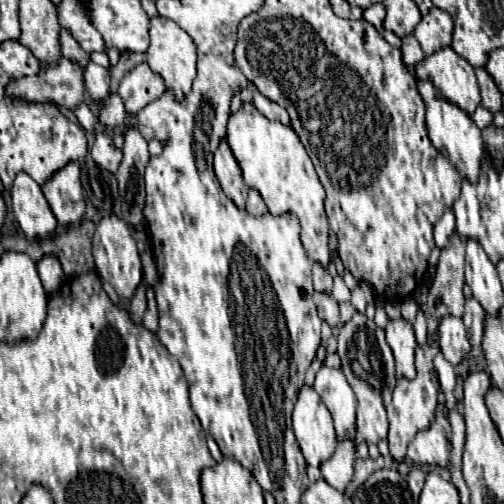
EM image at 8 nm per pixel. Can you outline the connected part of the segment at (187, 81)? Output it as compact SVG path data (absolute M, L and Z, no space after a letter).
M154 17L150 21L150 47L148 47L148 65L150 69L162 77L166 91L174 95L176 101L182 101L192 87L194 75L196 75L196 47L194 41L186 31L182 31L174 21L166 17Z

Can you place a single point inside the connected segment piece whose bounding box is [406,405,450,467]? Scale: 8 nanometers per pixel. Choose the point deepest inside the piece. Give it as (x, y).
(432, 447)

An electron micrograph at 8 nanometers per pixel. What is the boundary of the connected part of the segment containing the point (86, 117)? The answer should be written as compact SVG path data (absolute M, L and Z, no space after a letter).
M80 103L80 105L78 105L78 107L74 107L72 111L74 111L76 119L80 121L80 125L82 125L86 131L90 131L90 129L92 129L92 125L94 125L94 121L96 121L96 117L94 117L94 113L90 111L88 103Z

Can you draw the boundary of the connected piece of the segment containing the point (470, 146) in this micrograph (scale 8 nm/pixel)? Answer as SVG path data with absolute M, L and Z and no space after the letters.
M416 79L416 87L418 87L418 93L420 93L420 97L424 101L424 107L426 107L426 129L428 129L428 137L430 137L432 145L452 165L458 167L462 177L476 183L478 173L480 173L480 159L484 157L482 131L476 127L472 117L466 115L466 111L462 111L458 105L442 99L438 95L438 89L434 87L434 83L430 83L430 79Z

